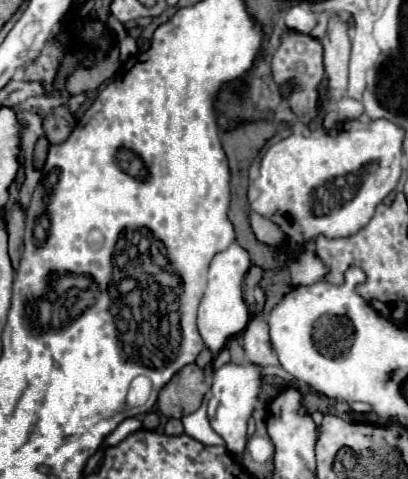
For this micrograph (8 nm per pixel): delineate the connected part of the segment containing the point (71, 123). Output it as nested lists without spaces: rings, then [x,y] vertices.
[[[65,107],[53,109],[43,119],[43,131],[45,131],[45,137],[51,145],[63,143],[71,135],[73,127],[75,127],[75,119],[71,119],[71,113]]]

